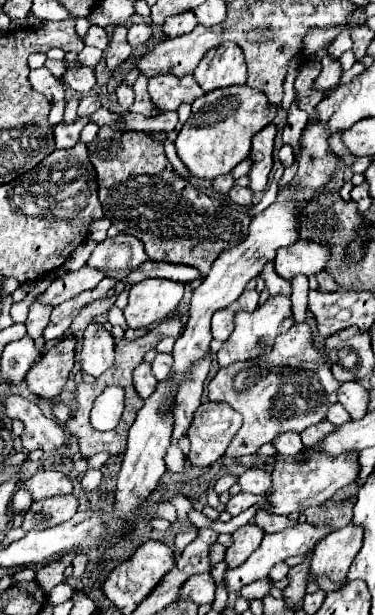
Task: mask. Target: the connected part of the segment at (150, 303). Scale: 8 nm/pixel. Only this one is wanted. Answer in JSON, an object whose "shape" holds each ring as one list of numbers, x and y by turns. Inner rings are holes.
{"shape":[[148,278,134,284,128,292,128,306,124,308,126,324,134,330,150,326,172,314,184,294,182,282]]}

